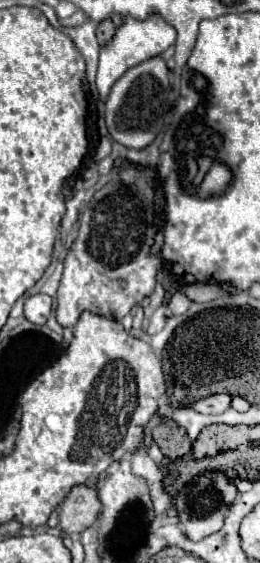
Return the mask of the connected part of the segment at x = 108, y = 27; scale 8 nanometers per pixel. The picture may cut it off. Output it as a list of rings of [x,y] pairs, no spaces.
[[[102,21],[102,23],[96,27],[96,37],[98,37],[100,45],[104,45],[104,43],[108,43],[108,41],[112,39],[114,29],[116,29],[116,27],[114,27],[112,21]]]

